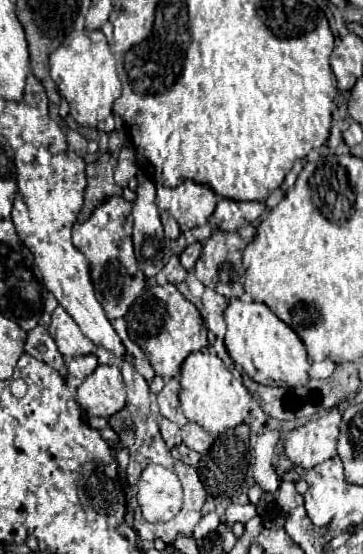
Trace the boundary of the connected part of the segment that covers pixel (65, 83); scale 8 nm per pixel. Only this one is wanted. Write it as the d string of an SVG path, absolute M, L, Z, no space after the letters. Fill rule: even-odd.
M82 30L72 32L52 54L50 54L50 76L58 92L66 98L70 116L82 126L100 126L113 114L113 103L120 92L122 84L116 74L114 54L100 30Z

